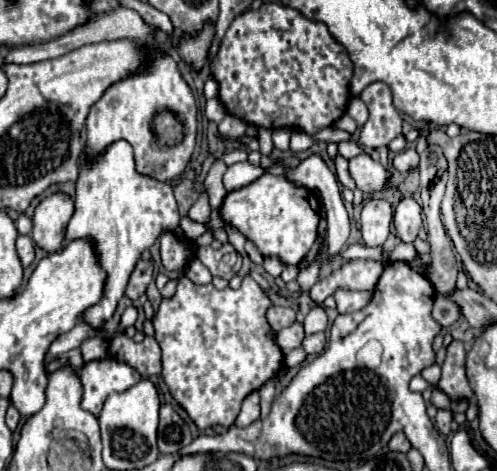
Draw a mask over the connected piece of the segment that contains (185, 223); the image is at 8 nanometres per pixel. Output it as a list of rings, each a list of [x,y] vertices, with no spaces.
[[[184,216],[184,218],[180,220],[180,228],[182,228],[182,232],[184,232],[190,240],[194,240],[194,238],[198,238],[198,236],[202,236],[202,234],[206,232],[206,226],[204,226],[204,224],[194,222],[194,220],[188,218],[188,216]]]

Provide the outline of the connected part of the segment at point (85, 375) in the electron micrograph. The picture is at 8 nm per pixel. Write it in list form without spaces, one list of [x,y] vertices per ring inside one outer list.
[[[114,358],[84,364],[84,368],[80,370],[80,378],[84,386],[82,408],[92,412],[94,416],[100,416],[98,412],[112,392],[124,392],[142,380],[142,376],[134,368]]]

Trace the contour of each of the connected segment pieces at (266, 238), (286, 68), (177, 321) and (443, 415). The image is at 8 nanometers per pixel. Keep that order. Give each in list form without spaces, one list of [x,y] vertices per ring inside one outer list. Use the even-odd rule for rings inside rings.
[[[264,174],[252,184],[230,192],[224,198],[220,214],[226,224],[252,240],[262,256],[278,256],[284,264],[300,264],[318,236],[320,202],[312,190],[290,182],[286,176]]]
[[[280,2],[262,4],[258,10],[250,8],[236,16],[226,30],[216,56],[210,58],[210,72],[218,82],[218,100],[228,114],[260,128],[294,128],[308,136],[332,126],[346,112],[352,70],[354,64],[348,58],[346,48],[332,38],[322,22],[314,22]]]
[[[246,276],[238,290],[218,290],[212,284],[198,286],[190,278],[182,278],[176,294],[170,300],[162,300],[160,310],[154,316],[156,340],[162,348],[162,380],[174,400],[188,412],[200,430],[216,424],[230,428],[240,412],[242,400],[280,372],[284,354],[276,340],[268,340],[270,324],[266,320],[266,310],[270,306],[272,300],[252,280],[252,276]]]
[[[438,410],[435,417],[435,426],[440,434],[448,435],[451,432],[453,422],[452,412],[447,410]]]

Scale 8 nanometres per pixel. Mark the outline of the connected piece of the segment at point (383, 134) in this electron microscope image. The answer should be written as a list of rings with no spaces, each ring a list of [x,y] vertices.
[[[374,82],[360,94],[370,110],[370,118],[362,128],[360,142],[368,148],[388,146],[390,140],[402,134],[402,116],[392,104],[390,88],[384,82]]]

